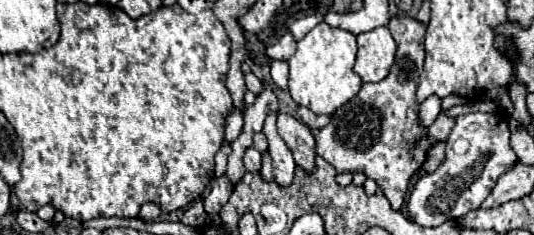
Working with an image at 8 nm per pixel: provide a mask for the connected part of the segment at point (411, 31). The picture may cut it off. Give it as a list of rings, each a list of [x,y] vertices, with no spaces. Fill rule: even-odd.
[[[395,16],[389,22],[391,36],[397,44],[395,64],[385,80],[377,84],[363,84],[353,100],[331,114],[331,122],[315,136],[317,154],[325,158],[339,174],[363,172],[375,180],[383,190],[393,210],[399,210],[409,188],[411,176],[423,166],[429,146],[445,142],[453,130],[455,118],[441,112],[431,126],[423,126],[419,120],[419,104],[415,98],[419,74],[423,70],[423,38],[425,26],[409,16]]]

